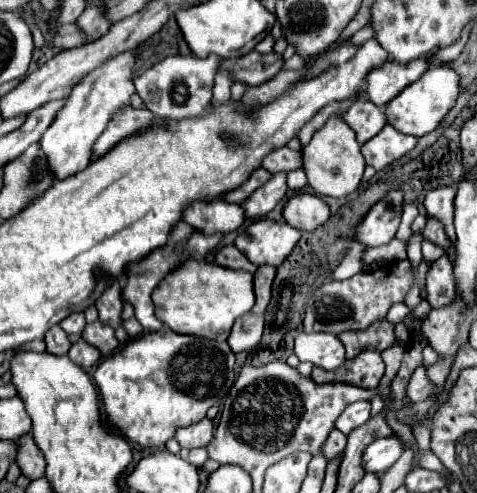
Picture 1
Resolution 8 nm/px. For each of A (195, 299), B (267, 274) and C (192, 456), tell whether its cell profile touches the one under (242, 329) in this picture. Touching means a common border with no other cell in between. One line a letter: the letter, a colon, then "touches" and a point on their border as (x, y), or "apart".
A: touches (234, 323)
B: touches (257, 315)
C: apart

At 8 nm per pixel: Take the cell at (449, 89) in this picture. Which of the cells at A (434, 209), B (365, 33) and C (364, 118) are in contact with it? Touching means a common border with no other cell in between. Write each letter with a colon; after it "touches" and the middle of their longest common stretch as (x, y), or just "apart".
A: apart
B: apart
C: touches (385, 114)

